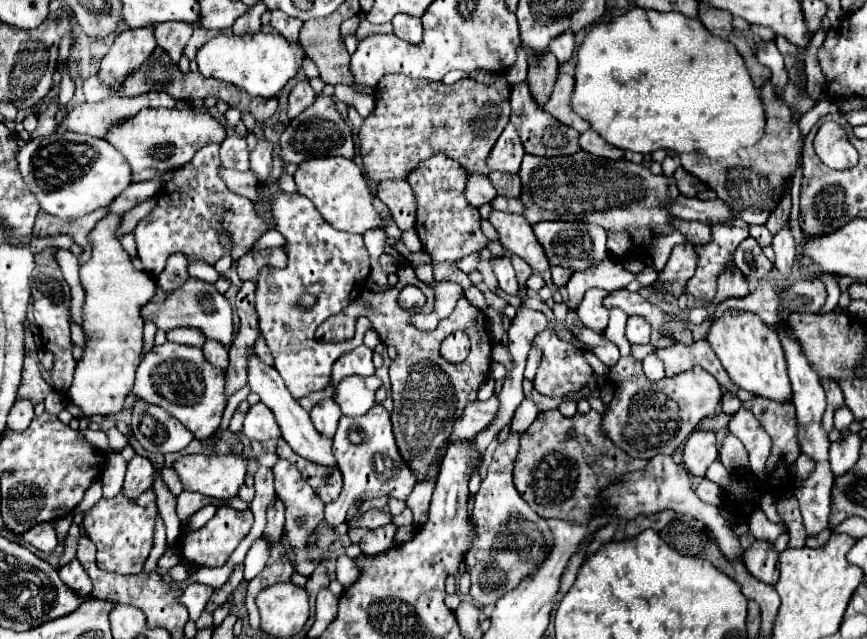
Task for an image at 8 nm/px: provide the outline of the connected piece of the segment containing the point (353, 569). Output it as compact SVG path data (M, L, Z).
M346 555L338 557L338 563L336 563L336 579L340 581L340 585L344 589L348 589L356 579L360 577L360 565L356 559L350 559Z

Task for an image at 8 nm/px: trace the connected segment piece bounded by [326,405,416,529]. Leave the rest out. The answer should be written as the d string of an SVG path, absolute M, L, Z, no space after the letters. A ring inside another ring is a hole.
M374 405L374 409L370 409L370 413L356 417L356 419L342 417L338 423L338 431L334 435L332 451L334 451L334 457L338 459L338 467L344 477L342 493L338 495L336 501L326 505L326 521L334 529L346 521L346 513L356 501L374 499L382 495L379 479L386 479L382 485L384 495L392 495L400 501L406 501L416 485L414 473L410 473L410 469L406 469L406 463L402 461L402 457L398 453L398 447L396 447L396 441L392 435L390 413L382 405Z

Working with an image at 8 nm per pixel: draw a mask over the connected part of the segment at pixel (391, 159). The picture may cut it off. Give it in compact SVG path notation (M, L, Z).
M406 75L384 77L376 85L376 109L360 127L360 153L370 181L406 179L410 169L438 151L456 159L466 171L490 175L486 157L508 123L510 87L504 79L492 85L462 79L454 85L430 83Z

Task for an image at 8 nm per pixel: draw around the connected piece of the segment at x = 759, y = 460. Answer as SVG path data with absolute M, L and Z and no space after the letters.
M740 409L728 423L728 429L734 437L738 437L748 455L750 455L750 469L758 479L766 477L766 459L770 455L770 437L758 423L758 419L752 413L746 413L746 409Z

